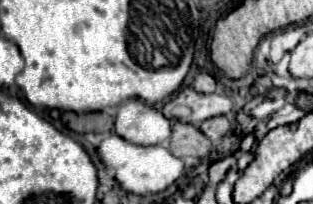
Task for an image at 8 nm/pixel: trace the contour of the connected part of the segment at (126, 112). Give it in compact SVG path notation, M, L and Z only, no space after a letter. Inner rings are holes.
M135 98L119 106L115 132L133 144L161 144L171 136L171 122L153 106Z

